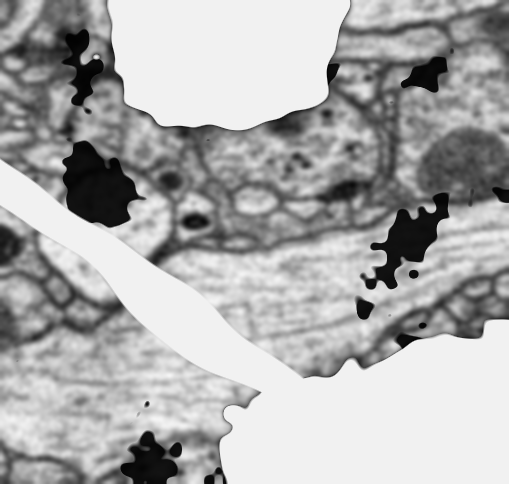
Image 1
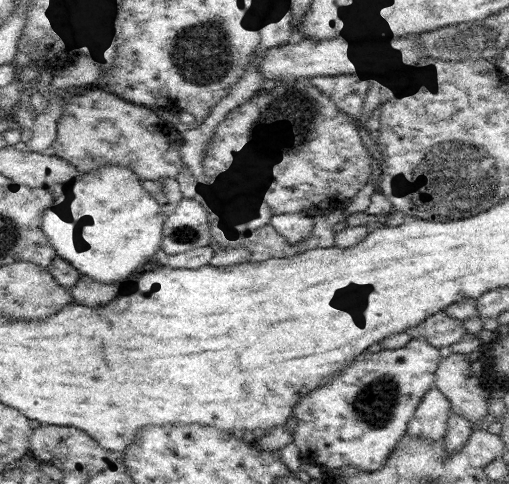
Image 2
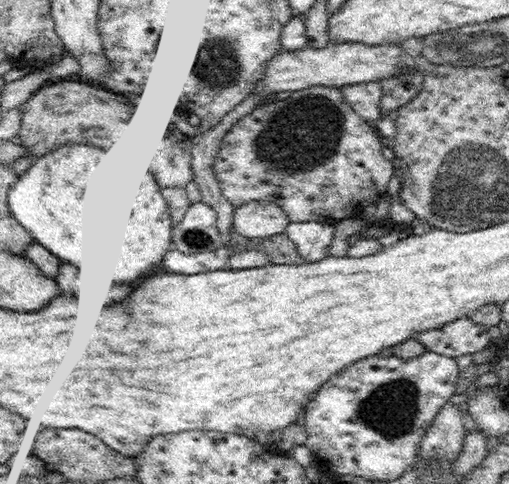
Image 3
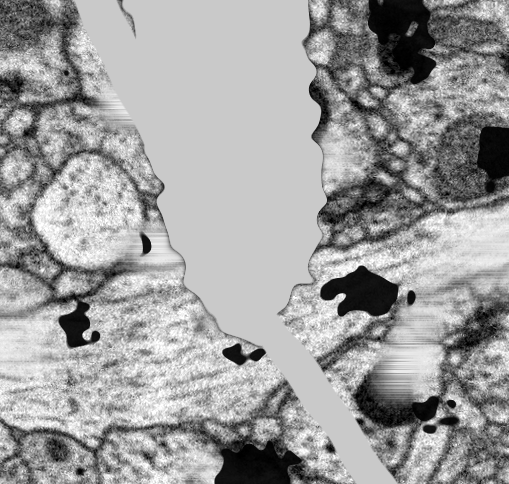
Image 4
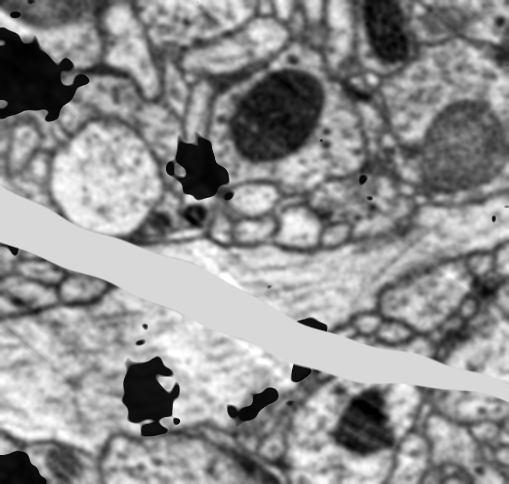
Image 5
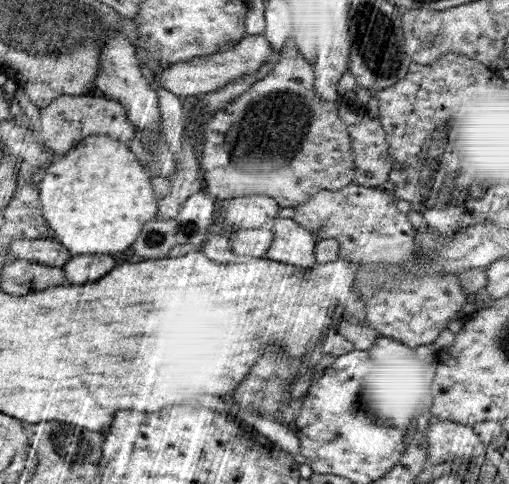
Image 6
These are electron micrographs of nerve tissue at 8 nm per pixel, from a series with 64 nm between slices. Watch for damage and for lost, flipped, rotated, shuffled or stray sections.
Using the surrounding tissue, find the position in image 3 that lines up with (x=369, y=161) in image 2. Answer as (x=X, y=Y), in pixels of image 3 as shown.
(x=390, y=171)

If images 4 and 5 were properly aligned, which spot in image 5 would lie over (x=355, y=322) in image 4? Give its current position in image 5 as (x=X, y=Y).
(x=345, y=319)

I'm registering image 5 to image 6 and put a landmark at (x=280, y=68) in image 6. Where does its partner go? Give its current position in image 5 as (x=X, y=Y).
(x=286, y=51)

